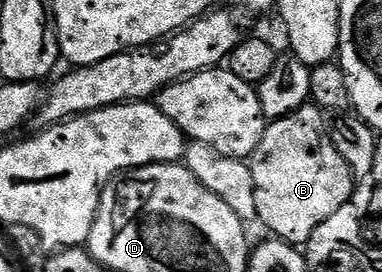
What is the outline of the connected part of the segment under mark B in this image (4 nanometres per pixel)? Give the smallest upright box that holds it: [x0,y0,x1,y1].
[250,104,354,247]

